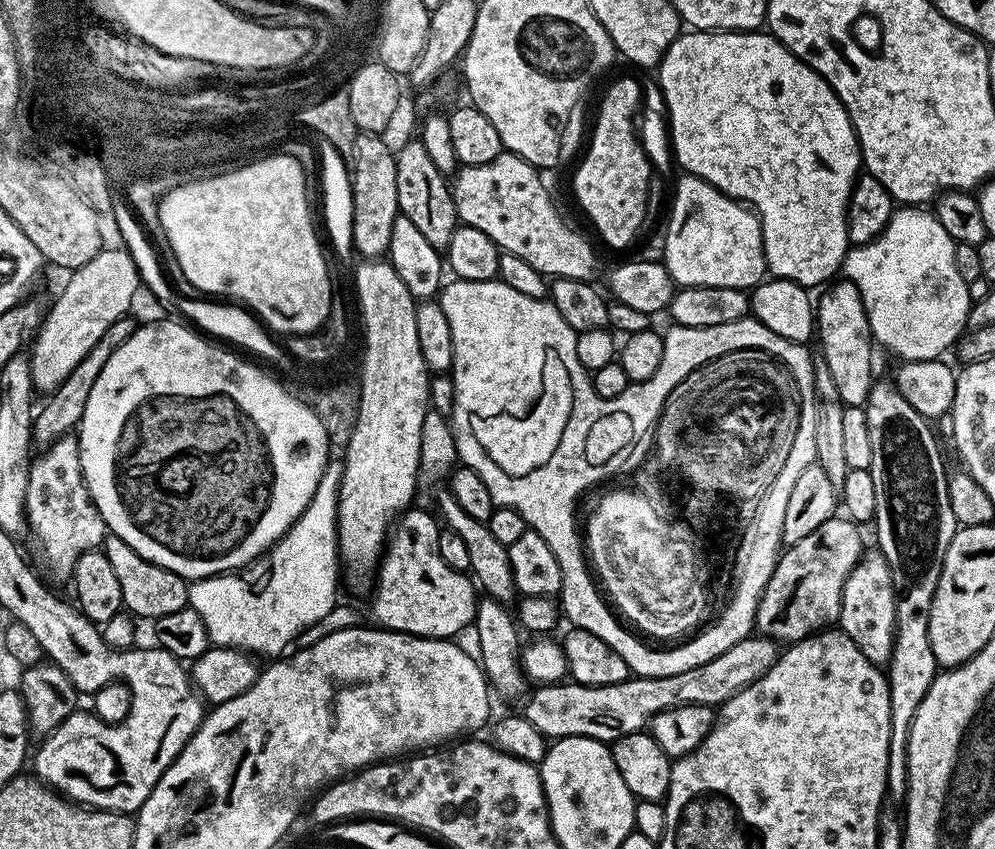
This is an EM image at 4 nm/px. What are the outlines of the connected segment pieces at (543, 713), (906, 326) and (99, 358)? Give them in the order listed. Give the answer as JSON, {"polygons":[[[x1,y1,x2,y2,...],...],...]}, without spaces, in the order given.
{"polygons":[[[753,634,747,636,742,642,734,642,726,654,718,654,718,658,710,658,702,666,694,666,690,670,682,670,678,674,669,676,638,676,611,684,610,686,590,686,589,684,578,684,575,682,561,682,559,684,541,684,533,687,527,693,523,701,522,715,530,722,530,726,538,729,545,738,559,738,561,736,585,736,605,742,615,742,626,734,643,732,649,727,652,719,658,713,665,712,678,706,690,706,691,704,707,704,719,706,725,704,734,694,738,694,746,686,758,682,770,666,776,664,778,655,778,644,767,636]],[[900,206,893,211,886,230,882,230,877,240,849,247,842,272,862,294,873,341,901,356,901,361,939,360,968,328,968,312,974,301,968,293,968,284,958,274,958,266,954,266,956,246,956,241,946,234,946,226,938,222,935,211,924,206]],[[127,315,118,322,114,322,114,326,110,326,110,330,106,330,106,334,102,334,102,338,94,342,94,350,90,350,90,354,86,354,86,358,82,358,82,362,78,362,74,370,70,370,62,386,55,388,45,399,48,401,45,402,44,409,41,412,39,409,32,421,32,438,37,445,53,444,54,441,61,440,73,430,79,429,82,414,86,414,86,402,90,399,90,390,94,390,94,382,98,382,98,374,102,374,102,366,110,362,110,354,114,354,114,350,118,350,118,346,122,346,126,338,136,333,138,324,132,319,131,315]]]}

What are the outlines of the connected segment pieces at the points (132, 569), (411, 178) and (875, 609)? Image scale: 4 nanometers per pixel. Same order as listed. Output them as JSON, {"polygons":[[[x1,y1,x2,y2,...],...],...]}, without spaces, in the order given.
{"polygons":[[[108,534,104,537,102,550,110,567,118,578,118,586,122,586,122,602,133,617,155,622,158,618,166,618,166,614,174,614,178,610,188,607,188,585,189,581,184,577,142,558,122,538]],[[418,138,405,142,396,152,396,165,398,166,398,206,400,215,410,218,418,231,424,235,426,242,438,250,447,250,450,238,458,227,458,217,454,198,449,181,445,173,434,166,426,146]],[[868,550,850,570,842,590,839,631,851,638,854,646,877,666,887,665,896,641,896,591,886,558,878,550]]]}

